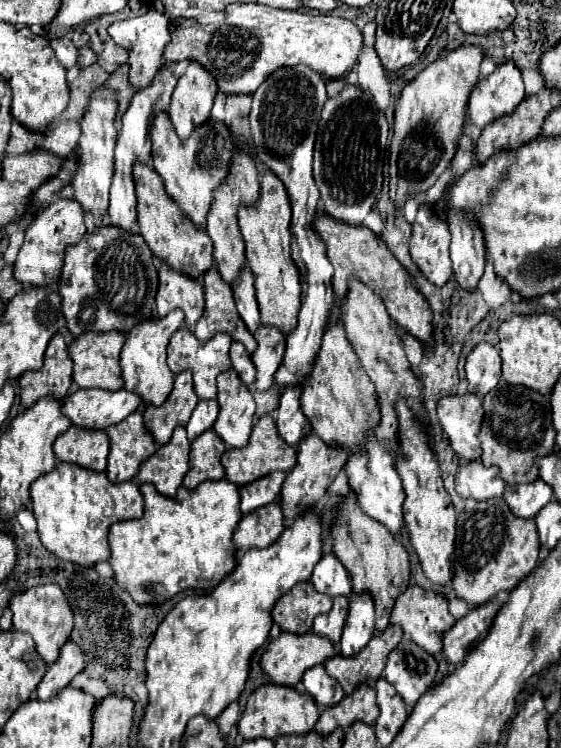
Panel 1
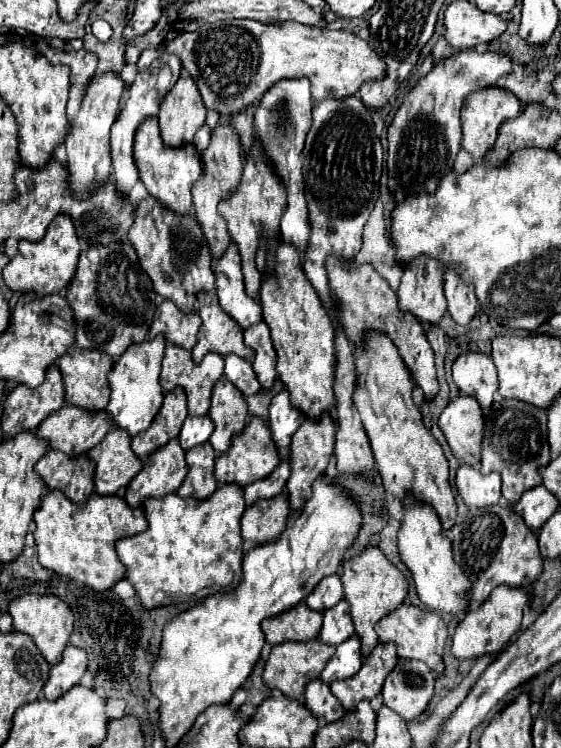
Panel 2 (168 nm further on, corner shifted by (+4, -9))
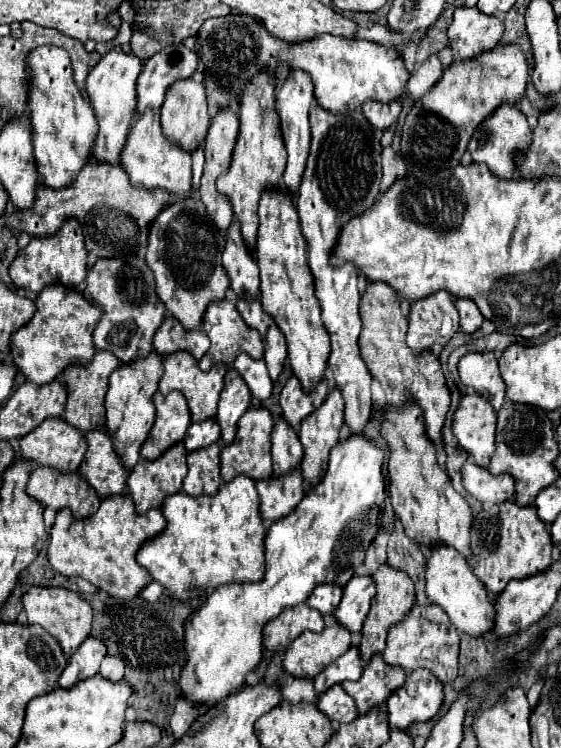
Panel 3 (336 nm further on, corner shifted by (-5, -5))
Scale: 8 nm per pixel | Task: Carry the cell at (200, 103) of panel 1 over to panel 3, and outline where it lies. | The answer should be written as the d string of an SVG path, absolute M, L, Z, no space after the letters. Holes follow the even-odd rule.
M180 79L166 91L166 101L162 105L162 131L166 139L192 153L196 147L202 145L206 131L210 127L210 115L208 115L208 103L206 103L206 91L204 85L194 79Z

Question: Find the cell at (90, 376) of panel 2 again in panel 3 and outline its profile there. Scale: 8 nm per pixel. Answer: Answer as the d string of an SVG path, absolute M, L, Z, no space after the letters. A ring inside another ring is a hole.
M96 351L88 365L70 365L64 369L64 381L68 389L68 403L64 419L80 431L94 431L104 427L104 397L108 391L108 375L118 367L118 359L112 353Z

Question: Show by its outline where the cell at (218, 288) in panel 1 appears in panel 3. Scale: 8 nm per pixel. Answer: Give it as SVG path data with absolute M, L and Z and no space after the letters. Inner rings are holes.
M216 299L208 305L204 321L202 321L202 329L210 337L210 349L206 351L206 355L198 363L202 371L208 371L216 363L230 365L234 361L234 357L242 351L250 353L250 357L258 357L258 359L264 357L264 343L262 343L260 333L246 325L246 321L242 319L242 315L238 313L236 305L230 299Z

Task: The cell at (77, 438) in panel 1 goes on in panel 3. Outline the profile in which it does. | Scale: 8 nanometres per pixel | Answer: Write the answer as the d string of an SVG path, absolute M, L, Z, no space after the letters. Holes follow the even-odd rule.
M42 465L32 471L26 493L44 507L52 507L56 511L68 507L78 519L90 517L100 507L100 497L80 473L62 473Z

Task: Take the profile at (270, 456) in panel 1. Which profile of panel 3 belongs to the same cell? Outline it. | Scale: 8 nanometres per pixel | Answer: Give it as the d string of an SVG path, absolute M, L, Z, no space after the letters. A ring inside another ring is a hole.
M254 405L252 409L248 409L248 413L242 415L242 419L238 421L238 433L236 433L234 443L224 447L220 453L220 469L222 469L224 481L232 481L236 475L248 475L254 481L270 477L272 473L272 455L270 455L272 427L274 427L274 417L262 405Z

